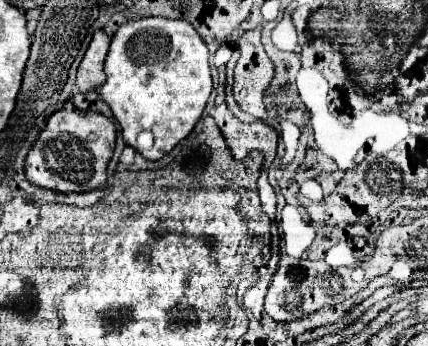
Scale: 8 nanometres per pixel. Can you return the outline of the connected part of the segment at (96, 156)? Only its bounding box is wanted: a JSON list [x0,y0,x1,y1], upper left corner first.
[25,109,115,193]

